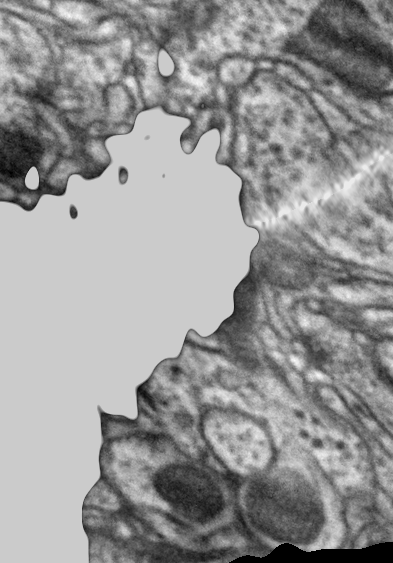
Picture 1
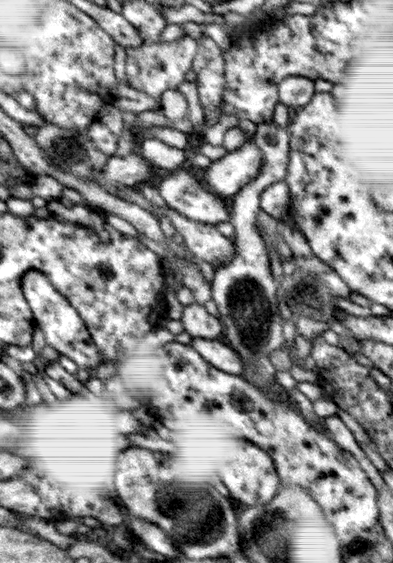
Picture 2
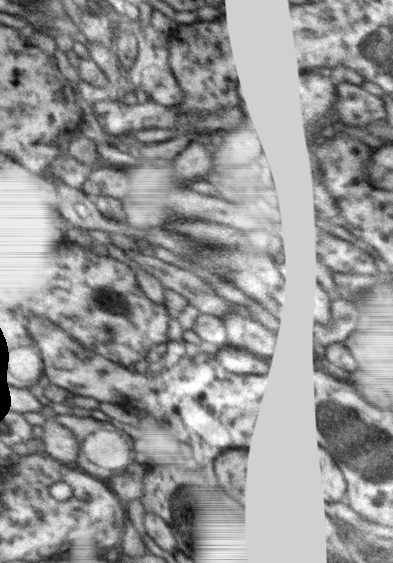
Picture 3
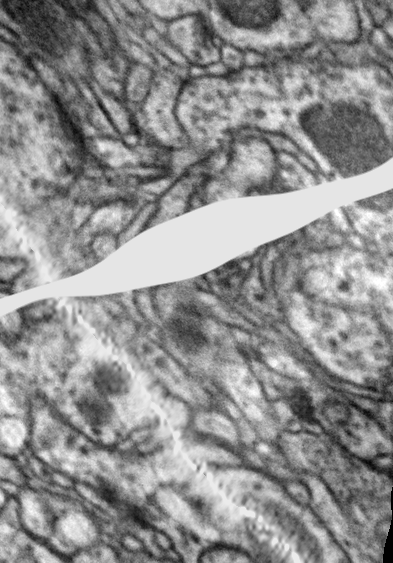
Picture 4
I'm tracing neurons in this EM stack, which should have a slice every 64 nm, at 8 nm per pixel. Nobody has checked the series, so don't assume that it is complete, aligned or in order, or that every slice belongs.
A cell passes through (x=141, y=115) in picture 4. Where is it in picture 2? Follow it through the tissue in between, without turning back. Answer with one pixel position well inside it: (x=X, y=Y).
(x=209, y=64)

